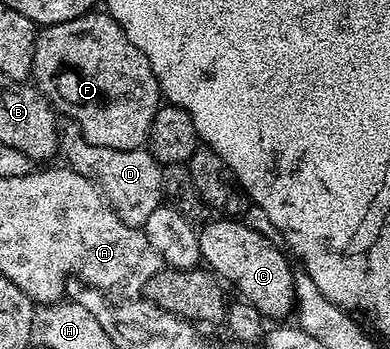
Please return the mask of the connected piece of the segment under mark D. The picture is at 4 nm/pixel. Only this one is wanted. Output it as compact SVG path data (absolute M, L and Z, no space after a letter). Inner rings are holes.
M72 123L66 124L59 133L59 145L65 149L68 168L74 173L83 175L92 185L97 187L102 197L117 212L119 219L127 223L127 227L141 229L151 219L151 211L163 204L161 191L162 166L152 157L148 148L112 149L87 143L81 136L81 127Z

